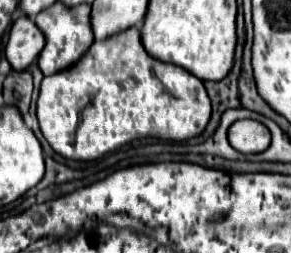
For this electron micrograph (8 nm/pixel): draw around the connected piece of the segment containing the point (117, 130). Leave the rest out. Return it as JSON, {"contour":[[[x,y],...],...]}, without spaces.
{"contour":[[[137,28],[93,42],[77,64],[45,76],[37,100],[37,118],[45,140],[55,152],[71,160],[95,160],[135,138],[153,136],[165,140],[187,140],[205,130],[209,116],[211,100],[203,82],[177,64],[161,64],[151,58],[141,44]]]}

